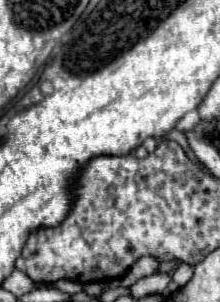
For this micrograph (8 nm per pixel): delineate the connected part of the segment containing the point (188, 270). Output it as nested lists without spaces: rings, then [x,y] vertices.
[[[179,264],[179,268],[173,274],[173,282],[179,286],[185,286],[193,278],[193,268],[187,264]]]

